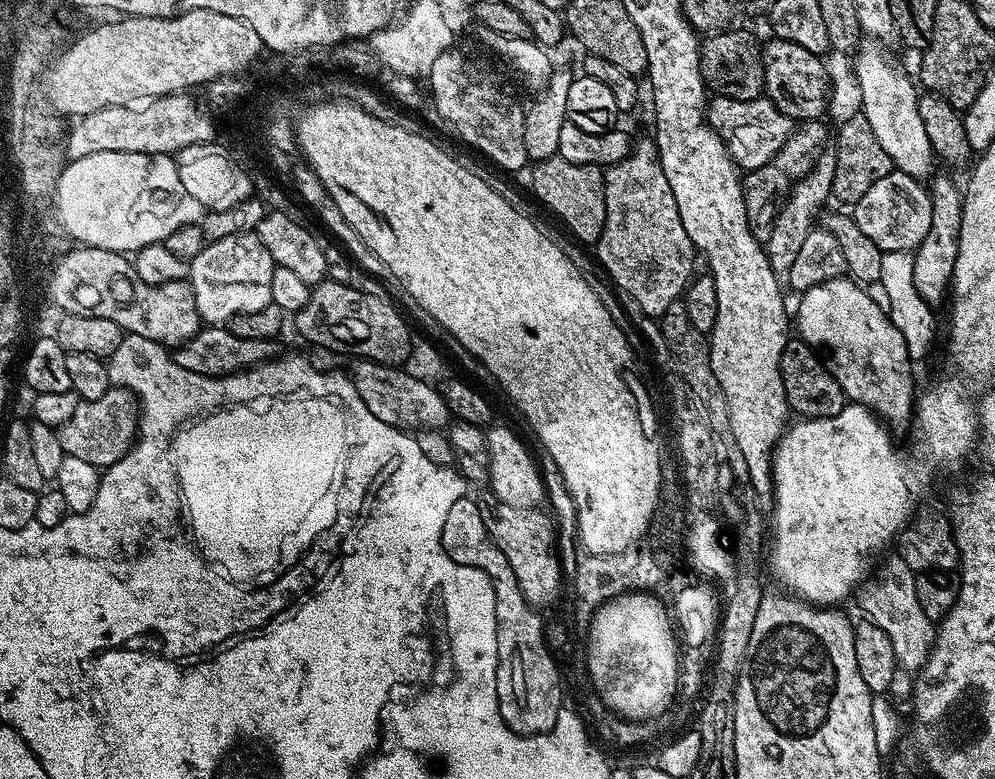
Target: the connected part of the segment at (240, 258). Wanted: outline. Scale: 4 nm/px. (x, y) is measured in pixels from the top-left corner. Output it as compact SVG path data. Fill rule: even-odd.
M251 231L248 232L242 233L241 236L224 236L213 244L212 241L205 243L204 249L190 261L190 283L194 290L194 302L205 325L224 326L234 314L262 310L267 304L272 303L272 283L276 263L270 250L262 246L260 237Z

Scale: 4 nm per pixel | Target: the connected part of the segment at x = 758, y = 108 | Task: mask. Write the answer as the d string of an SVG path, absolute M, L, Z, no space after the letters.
M717 95L709 103L706 115L733 160L745 173L766 166L775 159L794 131L794 121L782 114L782 110L778 110L778 106L774 106L767 98L738 100L731 96Z

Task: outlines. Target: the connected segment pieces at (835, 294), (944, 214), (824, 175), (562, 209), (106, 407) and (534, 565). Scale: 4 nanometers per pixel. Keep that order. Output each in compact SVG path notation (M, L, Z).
M841 278L822 282L799 297L800 305L794 308L794 328L799 339L820 353L823 361L834 378L842 386L845 397L853 404L865 404L876 413L885 424L893 429L900 428L914 416L914 401L918 396L918 387L912 381L914 361L908 357L908 347L902 334L894 326L887 312L878 310L870 294L857 281Z
M933 175L930 180L930 195L932 197L932 217L930 230L926 230L926 238L922 238L920 247L915 249L914 286L918 286L918 294L928 304L939 306L945 303L952 286L954 262L958 258L958 234L962 226L962 199L961 185L956 185L948 176Z
M825 150L821 152L816 160L816 165L808 171L808 174L791 185L780 213L776 215L774 234L770 234L766 242L768 261L776 276L787 278L790 274L790 266L794 266L794 261L798 258L802 242L806 242L806 234L810 234L813 228L817 227L816 215L819 214L820 207L832 196L832 179L835 169L835 151Z
M558 154L551 156L548 160L539 161L539 163L537 163L535 167L531 169L531 172L533 194L536 195L537 198L540 199L541 202L544 203L545 206L548 207L549 210L552 211L553 214L556 215L557 218L560 219L561 222L564 223L574 235L577 236L578 239L581 240L582 243L588 244L588 246L595 245L596 241L599 240L600 235L602 234L602 230L606 226L606 194L604 193L604 172L601 171L601 169L595 164L575 164L574 162L566 162L566 158L562 158Z
M119 386L109 387L108 393L97 400L85 400L74 410L70 422L58 430L65 456L82 458L90 466L106 469L118 462L136 443L138 435L138 401L131 391Z
M507 506L497 509L496 516L485 515L486 530L492 541L506 555L528 604L535 608L543 608L542 606L552 603L557 598L562 582L560 560L556 552L556 532L552 529L552 520L544 510L536 510L531 514L517 514Z

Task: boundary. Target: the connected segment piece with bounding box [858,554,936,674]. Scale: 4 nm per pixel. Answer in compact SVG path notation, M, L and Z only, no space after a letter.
M893 555L892 569L884 572L880 577L869 579L867 583L859 589L860 608L865 612L867 619L871 623L877 624L890 638L890 646L894 646L897 665L912 674L919 673L928 661L928 656L932 652L932 646L936 643L936 628L934 623L926 616L922 610L921 603L918 602L918 595L915 589L917 573L912 572L910 566L903 561L899 555Z

